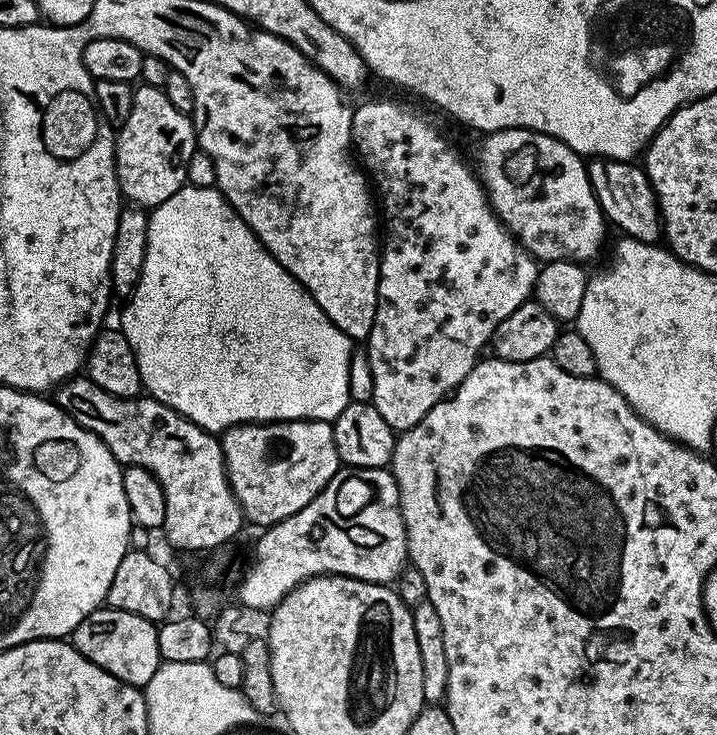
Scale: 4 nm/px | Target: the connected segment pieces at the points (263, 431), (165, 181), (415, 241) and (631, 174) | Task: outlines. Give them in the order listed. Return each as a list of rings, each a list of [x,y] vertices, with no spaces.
[[[278,420],[266,424],[235,424],[232,428],[224,431],[219,437],[219,441],[220,448],[224,451],[224,464],[228,468],[228,481],[232,487],[232,493],[236,495],[236,501],[240,503],[240,509],[244,511],[245,521],[249,525],[260,524],[259,527],[261,529],[271,528],[272,525],[282,522],[294,514],[298,514],[298,510],[302,510],[309,504],[327,486],[330,478],[334,478],[334,474],[340,471],[342,467],[340,455],[334,446],[334,430],[331,423],[327,420]]]
[[[141,83],[139,87],[134,91],[134,106],[130,106],[130,118],[126,118],[124,125],[115,133],[116,177],[120,183],[120,195],[125,201],[151,210],[188,184],[188,163],[197,152],[198,145],[196,130],[189,113],[174,110],[163,88],[155,88],[145,83]]]
[[[368,100],[365,104],[355,105],[352,114],[352,142],[351,147],[362,165],[363,171],[370,177],[374,185],[378,204],[384,207],[384,220],[382,216],[382,251],[380,253],[380,281],[378,282],[378,298],[376,299],[376,313],[374,326],[370,330],[366,347],[368,347],[368,368],[372,371],[372,396],[370,402],[386,418],[392,431],[399,434],[410,430],[428,413],[432,407],[449,395],[464,381],[466,374],[470,374],[472,367],[481,359],[480,351],[489,347],[494,330],[502,318],[510,318],[518,306],[525,304],[536,290],[536,273],[538,261],[530,255],[520,244],[520,241],[501,224],[496,211],[488,202],[488,194],[480,177],[456,153],[456,148],[435,128],[428,124],[424,116],[395,104],[392,100]]]
[[[592,158],[586,164],[590,186],[598,198],[600,208],[604,212],[604,219],[609,225],[621,228],[625,237],[641,240],[643,244],[656,244],[662,236],[662,221],[660,219],[660,207],[656,204],[656,195],[648,176],[644,173],[639,163],[626,160],[605,160],[603,158]]]

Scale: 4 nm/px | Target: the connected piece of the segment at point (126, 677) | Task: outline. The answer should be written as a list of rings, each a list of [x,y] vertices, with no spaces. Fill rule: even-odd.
[[[101,606],[95,608],[89,616],[72,632],[70,643],[94,666],[114,674],[127,684],[143,686],[161,666],[156,638],[157,625],[138,614]]]

